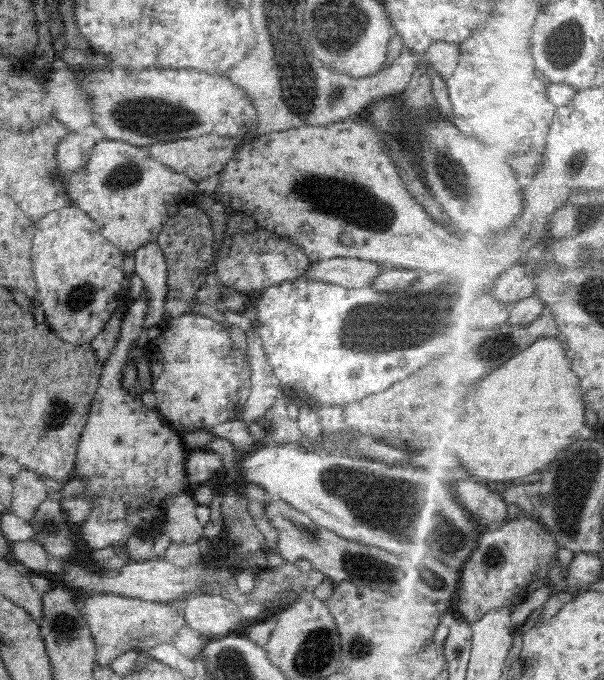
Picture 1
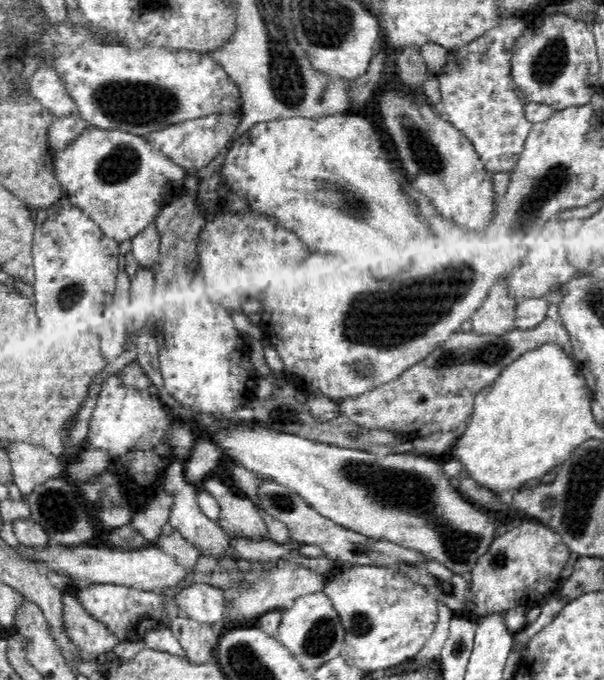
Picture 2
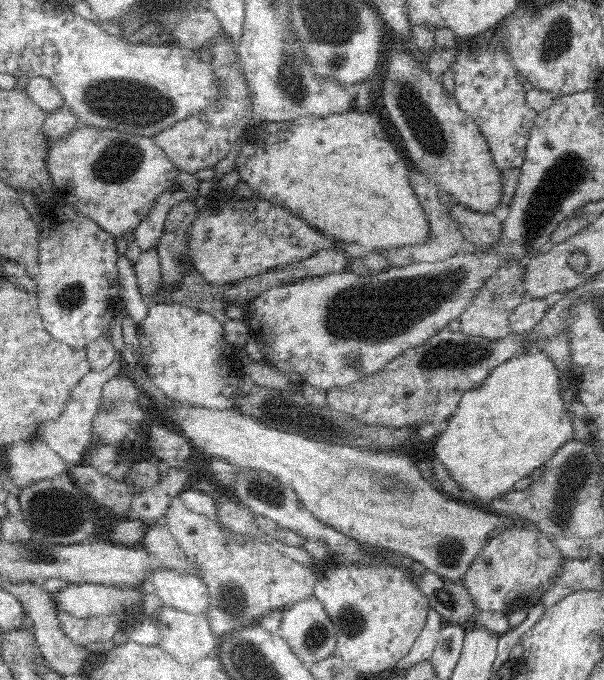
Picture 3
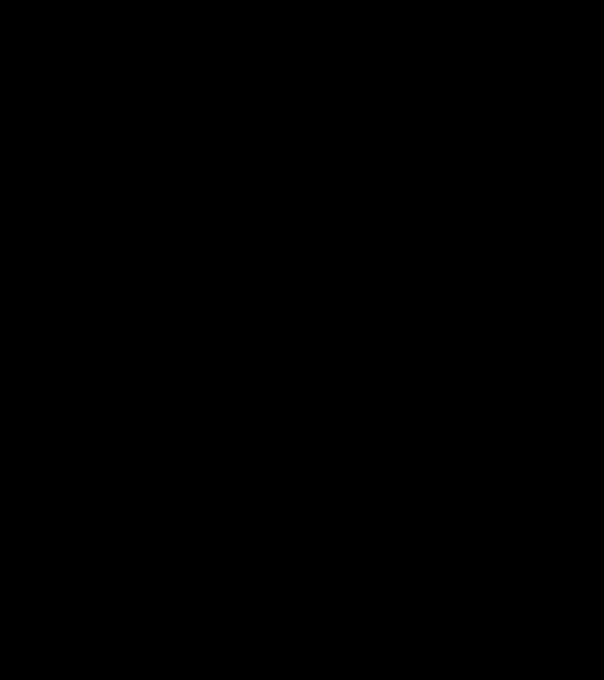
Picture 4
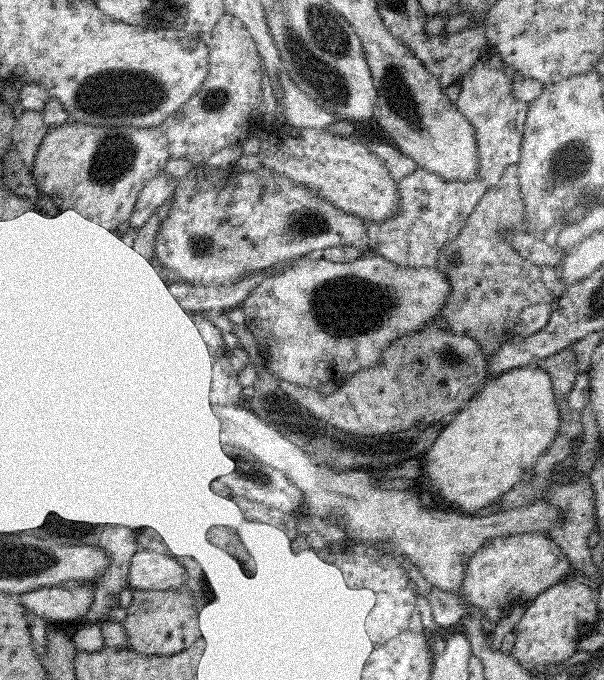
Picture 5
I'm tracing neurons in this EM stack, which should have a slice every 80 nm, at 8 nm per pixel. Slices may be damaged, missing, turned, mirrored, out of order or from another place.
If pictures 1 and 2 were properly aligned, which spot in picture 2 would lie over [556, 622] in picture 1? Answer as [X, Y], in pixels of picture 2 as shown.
[562, 627]

